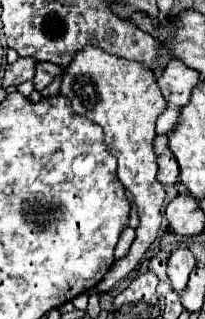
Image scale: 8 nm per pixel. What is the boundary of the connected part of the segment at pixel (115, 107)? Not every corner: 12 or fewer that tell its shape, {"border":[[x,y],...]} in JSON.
{"border":[[83,47],[61,79],[101,125],[139,227],[99,291],[141,261],[160,231],[165,187],[153,151],[167,109],[155,75]]}

